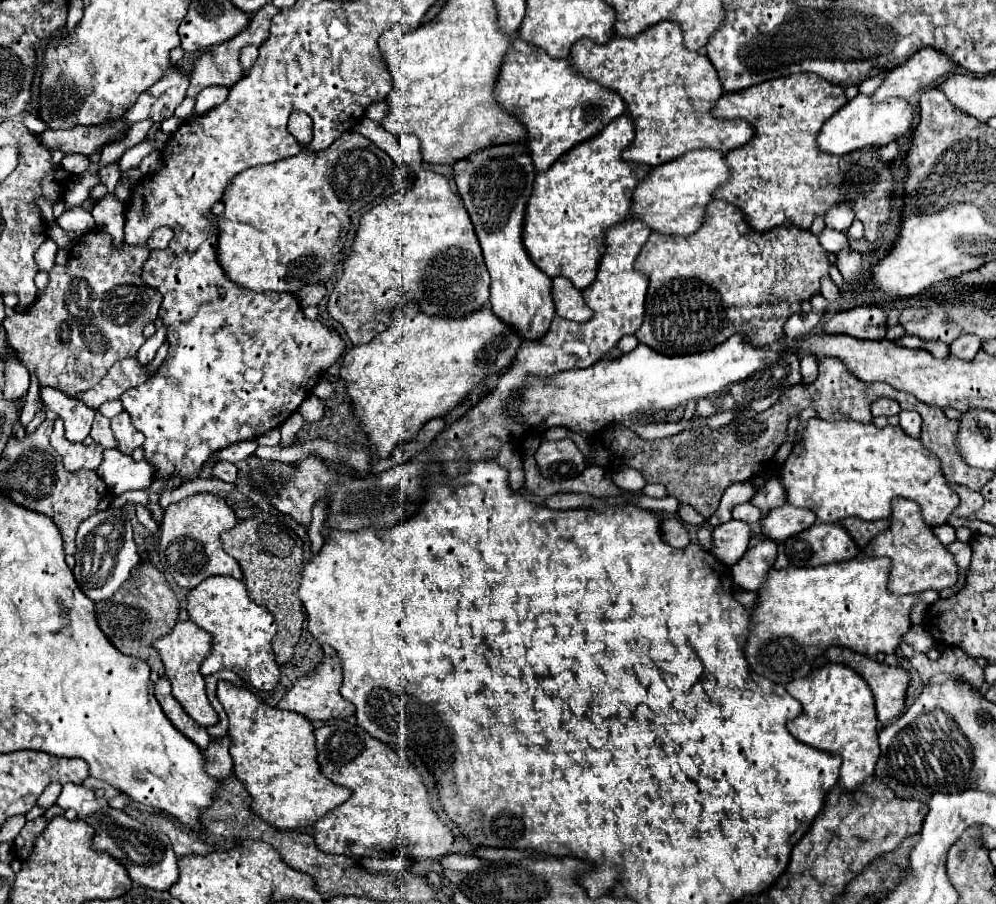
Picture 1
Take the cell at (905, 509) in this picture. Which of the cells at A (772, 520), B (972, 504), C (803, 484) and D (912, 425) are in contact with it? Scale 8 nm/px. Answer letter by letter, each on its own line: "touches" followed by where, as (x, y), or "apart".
A: apart
B: apart
C: touches (911, 501)
D: apart

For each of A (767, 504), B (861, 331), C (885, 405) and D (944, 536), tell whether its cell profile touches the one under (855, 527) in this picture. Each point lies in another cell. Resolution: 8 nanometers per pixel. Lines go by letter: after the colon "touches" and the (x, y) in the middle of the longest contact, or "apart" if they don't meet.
A: apart
B: apart
C: apart
D: apart

